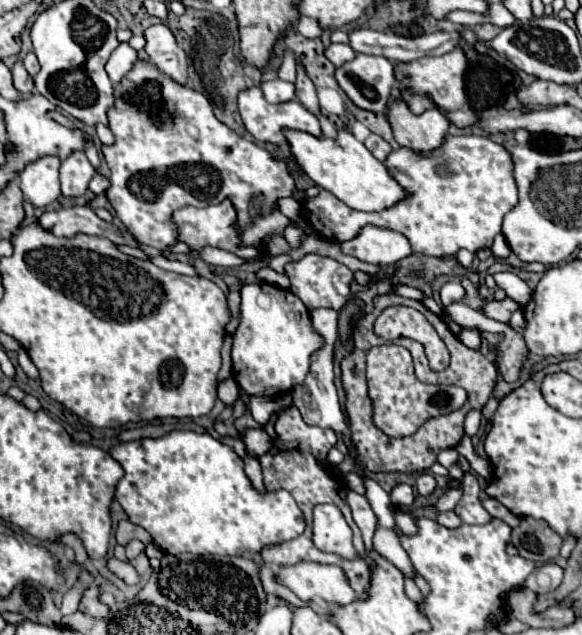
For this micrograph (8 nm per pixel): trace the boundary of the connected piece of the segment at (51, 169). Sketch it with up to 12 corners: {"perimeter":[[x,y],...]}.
{"perimeter":[[42,156],[20,174],[24,198],[40,208],[62,196],[58,156]]}

